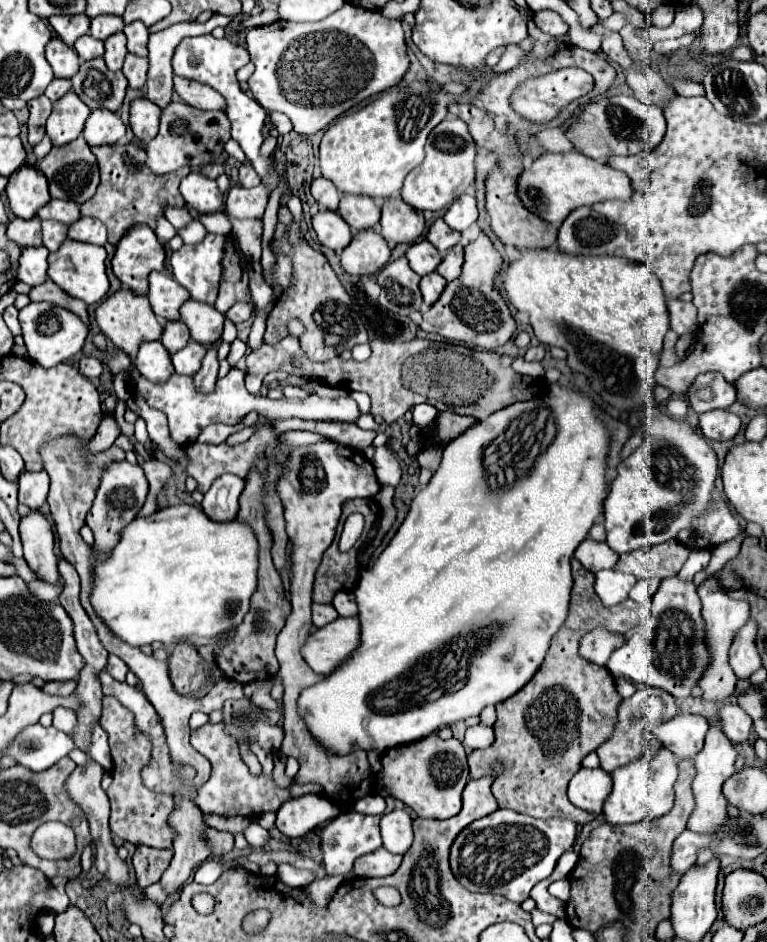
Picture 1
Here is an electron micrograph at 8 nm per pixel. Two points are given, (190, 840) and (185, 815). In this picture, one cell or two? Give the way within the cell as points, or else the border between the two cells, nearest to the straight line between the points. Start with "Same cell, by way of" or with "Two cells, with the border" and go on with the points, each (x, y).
Same cell, by way of (187, 828)

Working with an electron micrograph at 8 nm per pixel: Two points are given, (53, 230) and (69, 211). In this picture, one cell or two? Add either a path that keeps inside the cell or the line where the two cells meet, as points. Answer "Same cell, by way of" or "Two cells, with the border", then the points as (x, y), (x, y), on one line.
Two cells, with the border (41, 221), (49, 219), (57, 220), (58, 222), (62, 222), (62, 224), (69, 225)

